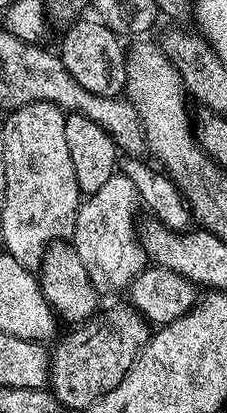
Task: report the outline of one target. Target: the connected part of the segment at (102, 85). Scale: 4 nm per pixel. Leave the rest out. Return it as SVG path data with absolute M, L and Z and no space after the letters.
M80 18L66 28L63 44L57 47L57 54L65 69L81 85L81 89L89 89L89 93L109 97L122 96L127 86L127 57L124 44L119 44L120 36L110 31L98 18Z

